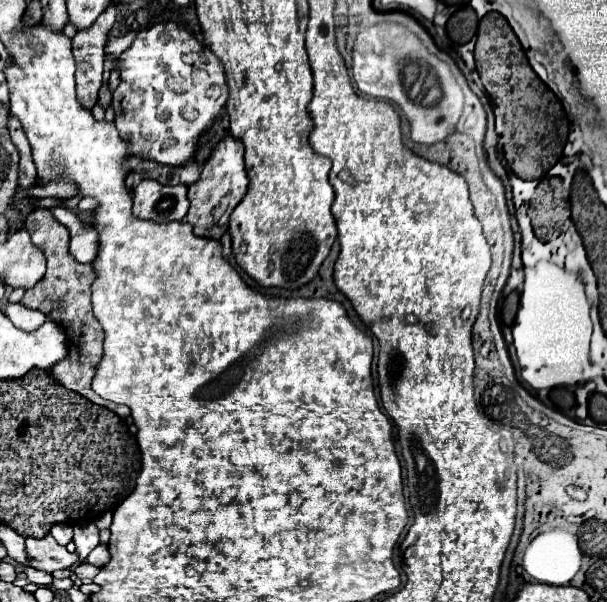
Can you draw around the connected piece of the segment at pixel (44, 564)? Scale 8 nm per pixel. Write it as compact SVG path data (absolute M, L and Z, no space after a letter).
M51 534L45 538L27 538L27 554L31 568L45 572L55 572L77 564L77 554L67 552L67 548L57 544Z

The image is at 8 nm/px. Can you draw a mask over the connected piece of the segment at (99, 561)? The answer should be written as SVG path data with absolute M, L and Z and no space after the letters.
M99 544L89 556L87 556L87 562L89 564L93 564L93 566L105 566L107 562L109 562L109 550L107 550L107 546L105 544Z

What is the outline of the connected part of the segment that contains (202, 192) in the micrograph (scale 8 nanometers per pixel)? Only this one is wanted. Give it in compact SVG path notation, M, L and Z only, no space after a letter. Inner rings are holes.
M225 136L217 144L217 148L213 150L211 158L205 162L205 166L201 170L201 178L195 184L189 186L191 208L189 208L189 212L183 220L193 226L193 232L197 236L221 240L221 236L229 228L229 214L243 200L243 196L247 194L247 186L249 186L249 178L247 178L247 170L245 170L245 162L243 162L243 144L239 140L235 140L233 136ZM225 196L229 198L229 208L225 210L225 214L217 222L213 218L213 210L221 204L221 198L225 198Z

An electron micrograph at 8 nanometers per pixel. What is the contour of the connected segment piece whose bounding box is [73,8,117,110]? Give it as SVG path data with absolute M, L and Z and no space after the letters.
M107 8L91 28L77 32L73 38L73 54L77 60L77 98L87 110L97 104L97 92L103 82L103 48L115 22L115 14L115 8Z

